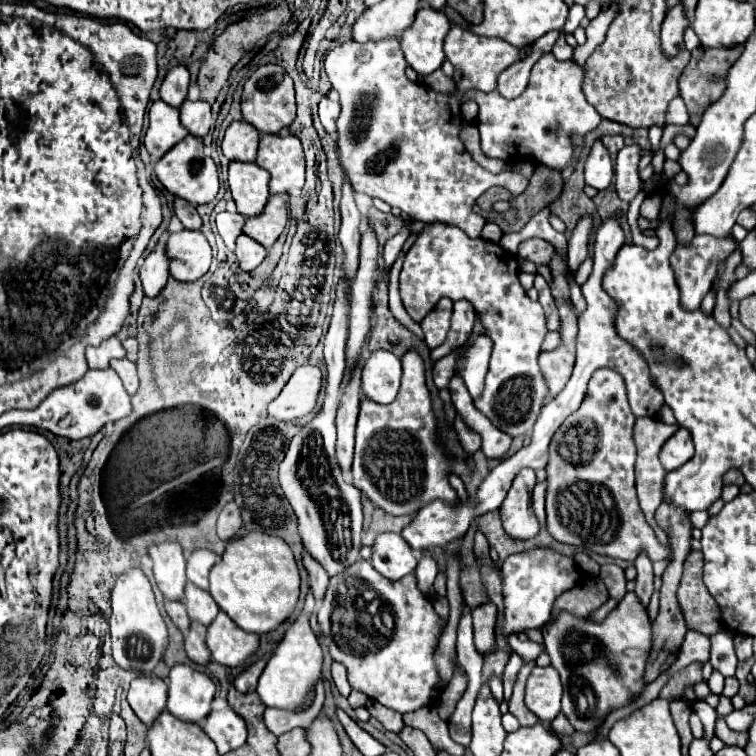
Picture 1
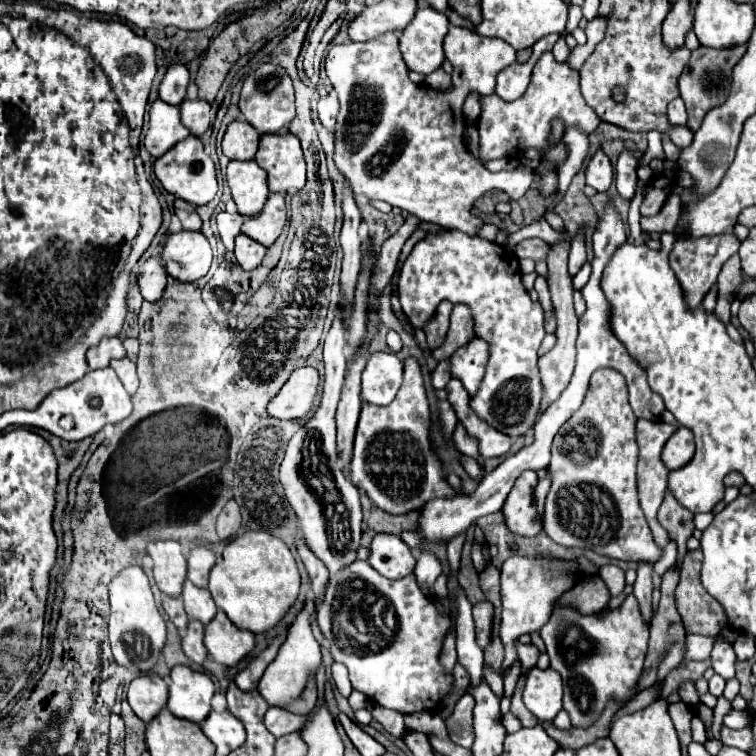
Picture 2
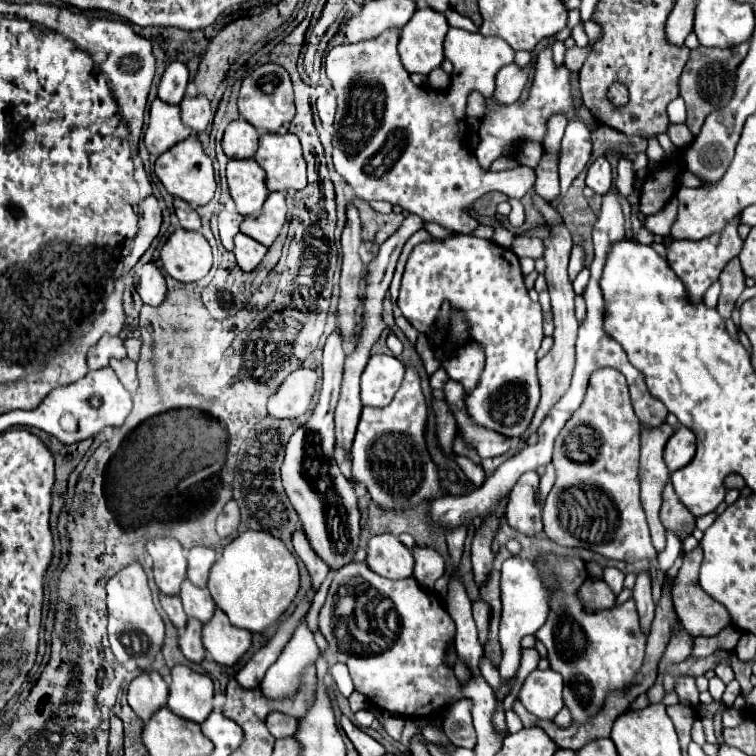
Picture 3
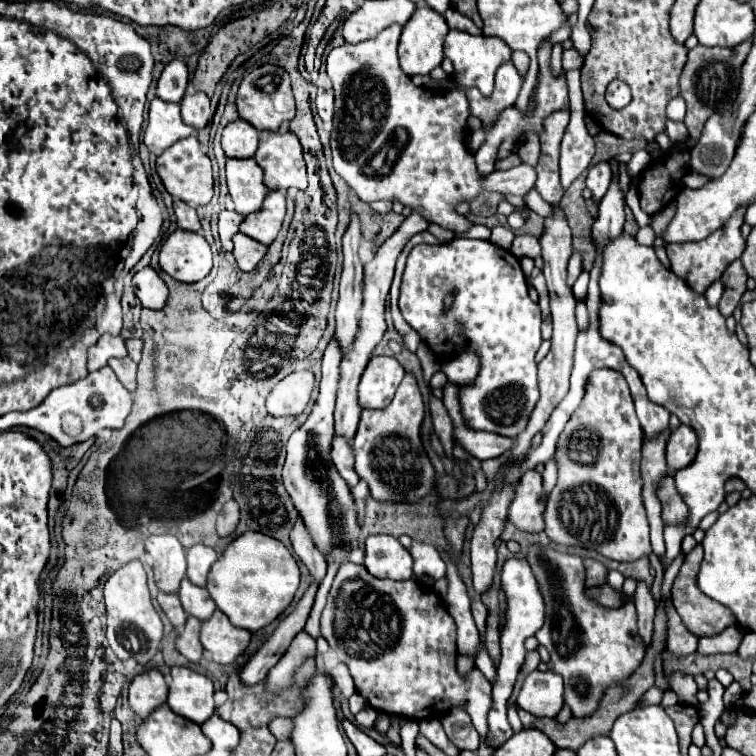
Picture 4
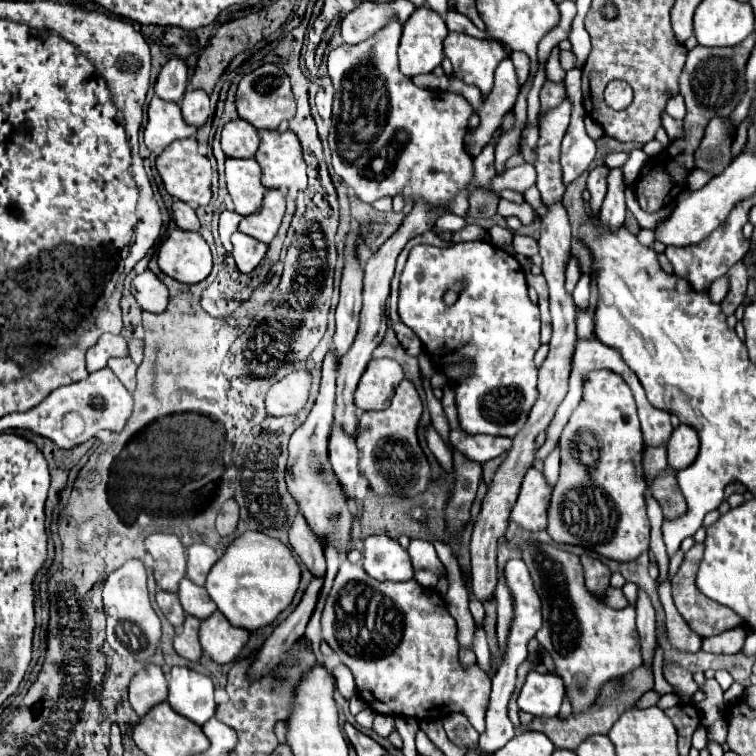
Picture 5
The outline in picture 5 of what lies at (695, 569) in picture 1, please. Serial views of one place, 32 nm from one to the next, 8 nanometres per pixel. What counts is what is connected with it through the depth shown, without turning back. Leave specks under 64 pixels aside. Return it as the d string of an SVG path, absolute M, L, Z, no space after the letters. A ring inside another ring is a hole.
M694 544L686 556L684 556L684 562L678 570L678 574L672 578L672 596L674 596L674 604L678 608L678 612L682 614L682 618L686 620L686 624L690 626L690 630L694 630L698 636L716 636L716 634L722 634L724 630L728 628L736 628L736 626L742 626L740 624L740 618L730 610L730 608L724 608L722 604L716 604L712 600L708 600L698 588L696 588L696 572L698 572L698 566L702 562L702 554L704 554L704 548L702 544Z

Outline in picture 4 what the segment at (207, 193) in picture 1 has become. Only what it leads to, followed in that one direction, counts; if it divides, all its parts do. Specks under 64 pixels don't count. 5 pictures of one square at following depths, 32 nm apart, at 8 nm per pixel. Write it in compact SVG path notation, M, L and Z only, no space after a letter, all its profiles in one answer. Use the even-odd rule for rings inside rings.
M196 136L184 138L176 144L172 144L172 148L168 148L166 152L162 152L156 160L156 172L164 184L164 188L174 196L180 198L184 202L188 202L190 206L204 206L212 200L214 196L214 178L212 178L212 162L210 158L200 150L200 142Z

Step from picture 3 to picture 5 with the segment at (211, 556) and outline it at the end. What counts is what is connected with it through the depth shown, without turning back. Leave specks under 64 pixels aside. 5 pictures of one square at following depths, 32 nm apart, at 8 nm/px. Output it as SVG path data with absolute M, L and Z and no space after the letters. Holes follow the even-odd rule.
M192 544L188 548L188 554L186 556L188 556L188 572L186 572L186 576L194 584L204 586L210 568L218 560L216 550L212 546L208 546L208 544Z

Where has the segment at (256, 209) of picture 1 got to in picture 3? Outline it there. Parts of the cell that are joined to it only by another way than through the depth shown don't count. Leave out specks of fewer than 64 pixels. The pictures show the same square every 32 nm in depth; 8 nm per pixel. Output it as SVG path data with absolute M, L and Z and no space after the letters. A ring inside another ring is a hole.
M230 160L226 174L236 210L242 216L258 212L270 192L266 188L266 172L256 164L256 160Z

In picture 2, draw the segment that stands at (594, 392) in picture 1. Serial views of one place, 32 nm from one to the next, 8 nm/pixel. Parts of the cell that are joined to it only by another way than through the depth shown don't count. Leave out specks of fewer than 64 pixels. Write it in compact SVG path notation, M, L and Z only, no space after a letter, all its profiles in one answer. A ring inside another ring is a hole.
M600 368L590 378L588 394L582 406L566 420L552 444L552 458L548 472L552 476L552 486L546 496L544 510L544 530L546 534L562 546L578 546L592 550L596 554L636 562L646 558L648 562L660 560L664 550L654 542L650 526L644 518L644 512L638 504L636 492L636 460L638 446L634 438L636 416L628 404L626 380L620 372L612 368Z

